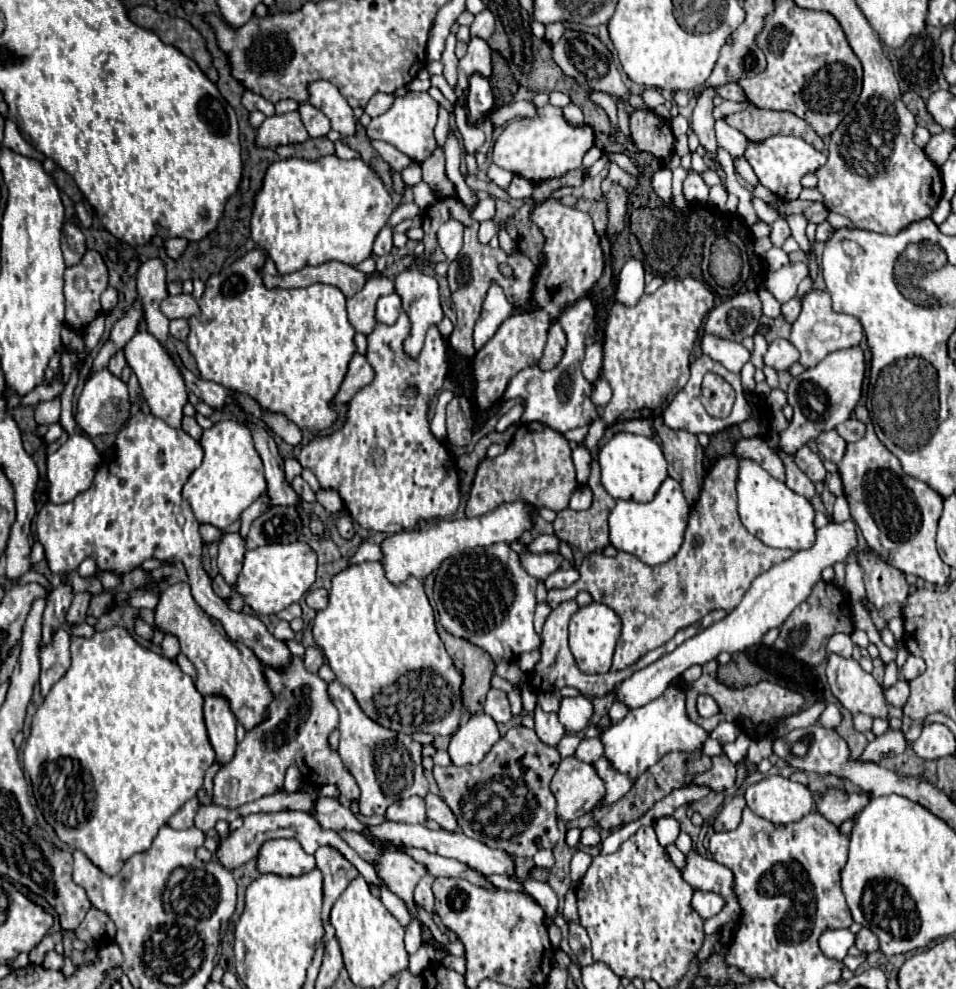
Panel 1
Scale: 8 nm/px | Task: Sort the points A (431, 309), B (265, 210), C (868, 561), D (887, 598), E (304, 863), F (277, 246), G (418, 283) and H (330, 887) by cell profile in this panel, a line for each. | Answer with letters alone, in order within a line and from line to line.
A G
B F
C D
E
H

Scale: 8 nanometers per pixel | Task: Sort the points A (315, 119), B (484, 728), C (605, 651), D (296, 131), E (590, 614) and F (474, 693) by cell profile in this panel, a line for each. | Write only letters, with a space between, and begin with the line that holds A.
A
B
C E
D
F

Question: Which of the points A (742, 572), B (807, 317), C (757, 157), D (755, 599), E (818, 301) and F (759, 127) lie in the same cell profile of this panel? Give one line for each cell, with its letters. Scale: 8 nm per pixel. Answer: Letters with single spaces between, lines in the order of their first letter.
A
B E
C
D
F

